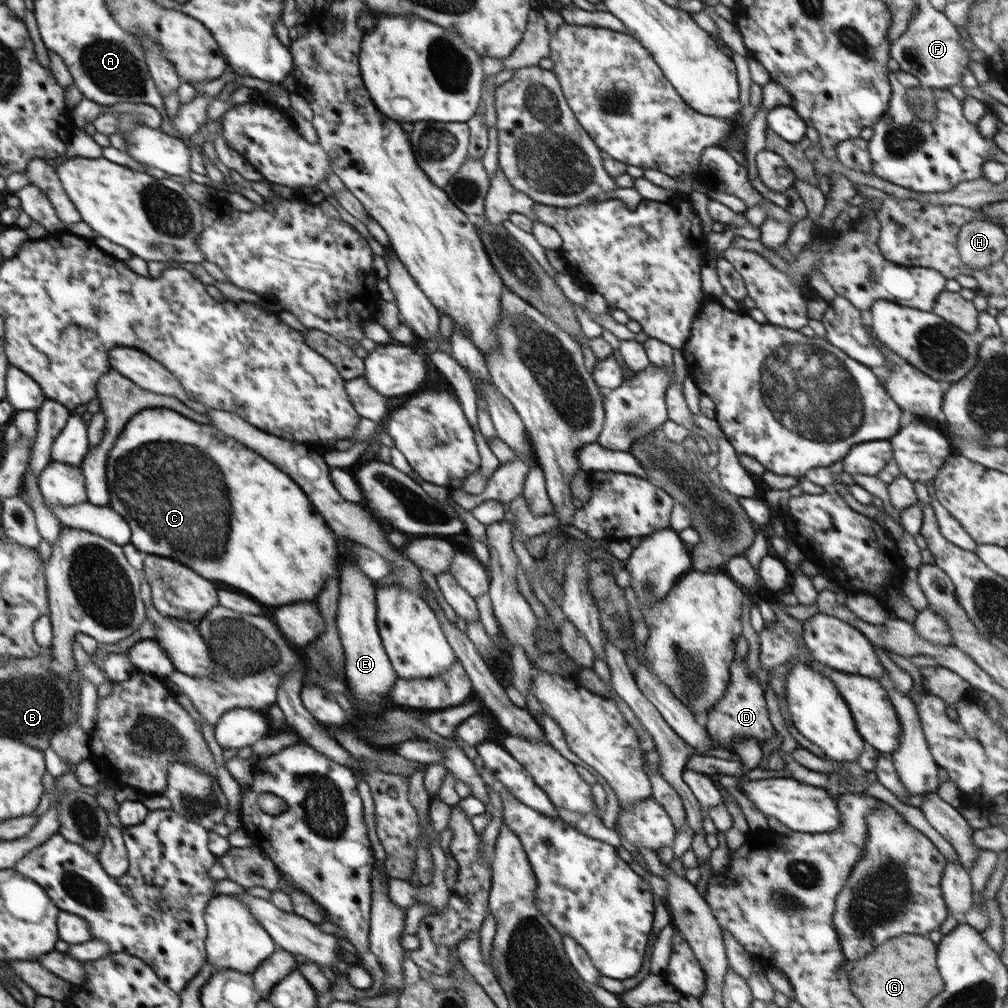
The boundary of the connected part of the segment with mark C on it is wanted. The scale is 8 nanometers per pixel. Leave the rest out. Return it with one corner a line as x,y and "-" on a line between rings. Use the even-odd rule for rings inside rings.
168,408
142,410
140,414
135,414
130,418
128,424
124,426
124,430
118,435
118,440
114,442
114,446
108,453
108,460
106,461
106,475
110,491
109,506
122,518
126,519
128,526
131,528
131,539
129,541
145,554
155,554
174,559
176,562
184,562
190,568
196,564
196,574
199,574
202,578
210,581
216,580
218,584
228,584
228,586
232,586
231,590
245,594
254,601
258,600
258,602
262,602
262,604
314,602
325,587
327,580
339,578
339,553
336,534
326,526
324,516
320,512
316,512
316,508
306,498
306,494
302,492
302,488
296,482
288,480
288,476
282,470
278,470
274,464
270,464
268,460
264,460
262,456
258,456
256,452
252,452
250,448
242,446
240,442
224,436
214,426
198,424
198,422
194,422
190,418
184,418
182,414
178,414
174,410
168,410

